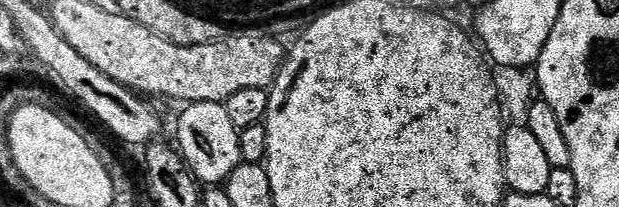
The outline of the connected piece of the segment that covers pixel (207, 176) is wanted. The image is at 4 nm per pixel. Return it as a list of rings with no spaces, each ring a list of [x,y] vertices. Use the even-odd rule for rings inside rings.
[[[191,103],[182,111],[185,112],[177,123],[175,143],[192,176],[205,185],[224,184],[243,162],[242,132],[231,121],[231,113],[227,113],[224,103]]]

